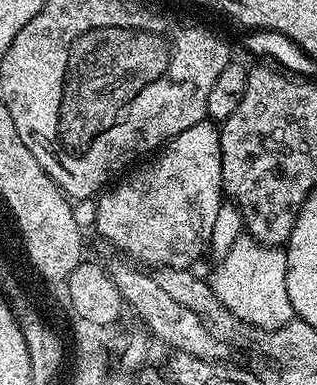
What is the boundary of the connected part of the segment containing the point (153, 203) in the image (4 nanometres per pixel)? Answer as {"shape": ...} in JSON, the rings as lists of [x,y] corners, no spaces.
{"shape":[[[211,121],[193,125],[185,129],[185,133],[164,143],[158,154],[151,158],[143,161],[148,163],[140,162],[134,169],[128,170],[118,182],[108,186],[98,196],[99,204],[95,207],[95,227],[113,246],[120,247],[143,263],[148,263],[148,265],[143,264],[148,268],[194,268],[196,266],[194,263],[208,250],[213,225],[216,224],[217,211],[225,203],[221,177],[219,127]]]}

